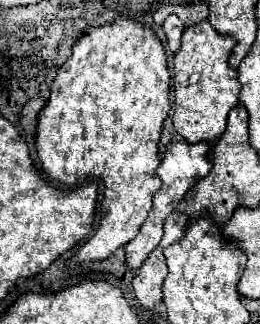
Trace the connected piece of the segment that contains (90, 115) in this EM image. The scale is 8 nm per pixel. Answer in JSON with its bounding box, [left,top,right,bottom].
[36,17,170,263]

